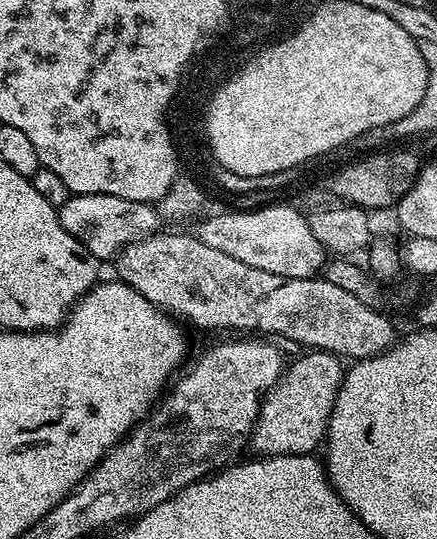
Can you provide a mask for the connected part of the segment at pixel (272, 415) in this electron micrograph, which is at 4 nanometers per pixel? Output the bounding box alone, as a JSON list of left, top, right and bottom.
[249,351,345,457]

